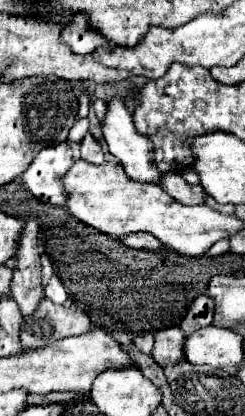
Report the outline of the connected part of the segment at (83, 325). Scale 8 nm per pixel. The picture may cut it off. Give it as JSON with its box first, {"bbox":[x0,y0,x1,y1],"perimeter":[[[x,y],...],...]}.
{"bbox":[21,300,91,348],"perimeter":[[[43,300],[39,310],[23,318],[21,322],[21,344],[25,348],[43,348],[57,340],[79,336],[91,330],[91,320],[79,308],[57,306],[51,300]]]}

